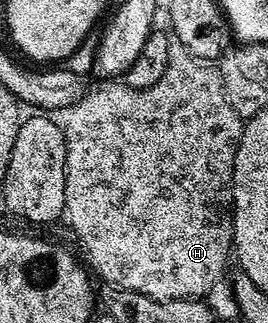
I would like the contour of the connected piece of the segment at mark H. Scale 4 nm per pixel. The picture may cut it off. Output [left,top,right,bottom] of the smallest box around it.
[63,40,245,300]

